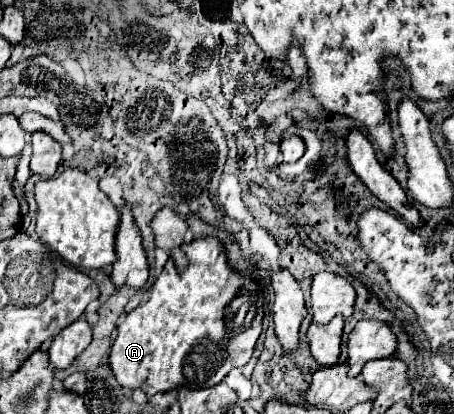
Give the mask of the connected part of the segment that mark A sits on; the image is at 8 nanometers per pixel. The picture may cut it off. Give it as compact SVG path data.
M214 236L198 238L190 244L182 244L182 252L188 258L186 272L178 274L174 262L166 262L162 274L152 286L148 302L128 312L126 320L120 322L110 352L110 368L118 384L130 390L140 388L148 398L158 392L172 392L176 388L200 390L220 384L232 368L240 368L250 360L254 344L262 332L262 290L252 278L240 276L228 266L226 250L220 240Z

